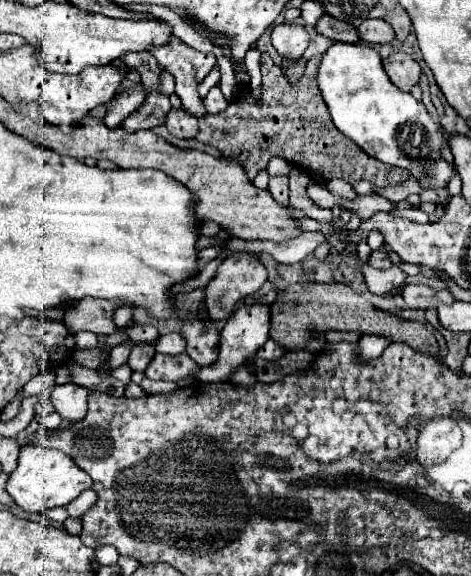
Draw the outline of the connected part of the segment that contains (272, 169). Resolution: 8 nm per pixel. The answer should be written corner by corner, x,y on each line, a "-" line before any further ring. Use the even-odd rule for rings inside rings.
272,158
272,160
268,162
268,166
266,166
266,172
268,172
270,176
290,174
290,170
292,170
292,164
290,164
290,162
284,162
284,160
280,160
280,158

